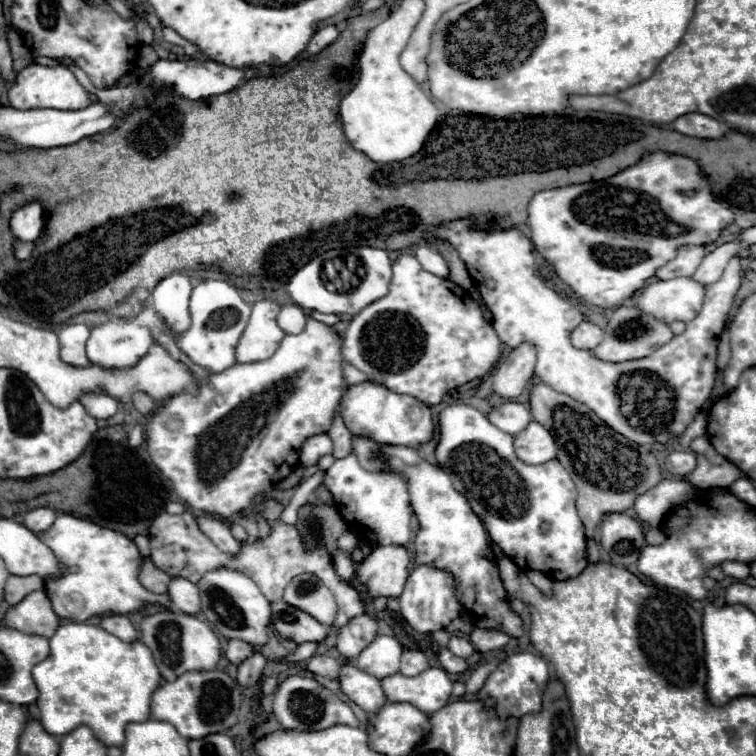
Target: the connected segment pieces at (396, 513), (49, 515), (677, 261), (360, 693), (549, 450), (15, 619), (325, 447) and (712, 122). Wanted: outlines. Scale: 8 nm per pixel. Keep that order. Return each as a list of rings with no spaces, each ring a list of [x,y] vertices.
[[[349,454],[347,458],[335,460],[335,464],[327,470],[325,486],[335,498],[335,506],[345,516],[349,530],[355,532],[357,538],[367,540],[375,546],[401,544],[407,546],[411,542],[411,516],[413,508],[407,492],[407,478],[399,472],[369,472],[357,464],[357,458]]]
[[[35,508],[23,516],[23,524],[31,532],[39,534],[39,532],[45,532],[53,524],[55,518],[57,518],[57,512],[53,508]]]
[[[685,244],[677,248],[677,256],[667,262],[665,266],[661,266],[655,276],[659,280],[671,280],[677,276],[693,276],[693,272],[697,270],[697,266],[701,264],[701,260],[707,254],[707,246],[694,246]]]
[[[349,662],[339,668],[337,680],[343,694],[359,708],[363,708],[367,714],[377,712],[377,708],[381,708],[381,704],[387,702],[385,694],[381,692],[381,682],[375,676],[361,672]]]
[[[529,422],[525,430],[515,434],[513,448],[517,458],[525,464],[545,464],[557,454],[557,444],[553,444],[553,436],[549,436],[549,430],[541,428],[541,424],[537,422]]]
[[[37,590],[5,612],[3,626],[25,634],[39,634],[51,638],[59,626],[59,618],[51,608],[45,590]]]
[[[317,434],[317,436],[311,436],[309,440],[305,440],[305,444],[301,446],[301,464],[303,466],[313,466],[317,464],[317,460],[325,454],[331,454],[333,450],[333,444],[331,444],[331,438],[327,434]]]
[[[689,112],[679,116],[673,122],[673,128],[685,136],[695,136],[695,138],[721,138],[725,134],[725,124],[719,120],[699,114],[699,112]]]

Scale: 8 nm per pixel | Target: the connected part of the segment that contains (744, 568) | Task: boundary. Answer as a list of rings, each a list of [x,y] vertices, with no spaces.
[[[725,562],[725,564],[721,564],[721,570],[725,576],[735,578],[737,582],[741,582],[749,576],[749,566],[741,564],[741,562]]]

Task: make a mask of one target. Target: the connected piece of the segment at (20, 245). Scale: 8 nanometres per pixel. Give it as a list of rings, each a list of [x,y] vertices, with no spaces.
[[[15,240],[13,242],[13,248],[15,248],[15,258],[17,260],[27,260],[33,252],[33,244],[31,242],[21,242],[21,240]]]

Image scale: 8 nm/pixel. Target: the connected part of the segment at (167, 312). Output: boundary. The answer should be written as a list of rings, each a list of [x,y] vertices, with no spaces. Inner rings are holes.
[[[173,272],[159,280],[149,296],[149,304],[157,310],[157,314],[165,320],[167,328],[183,332],[189,328],[189,296],[191,282],[187,274]]]

